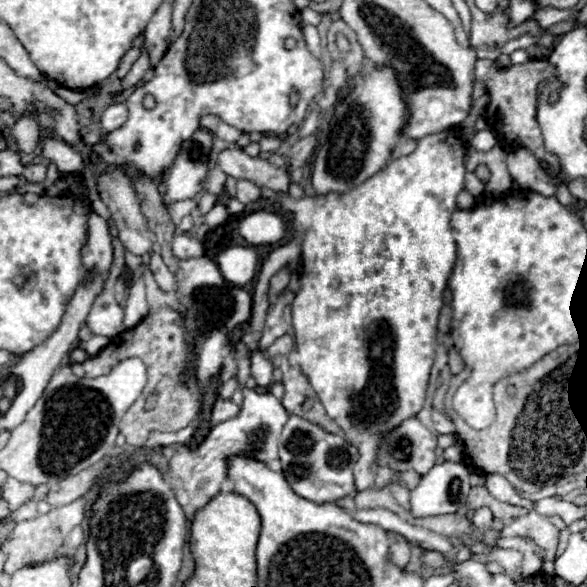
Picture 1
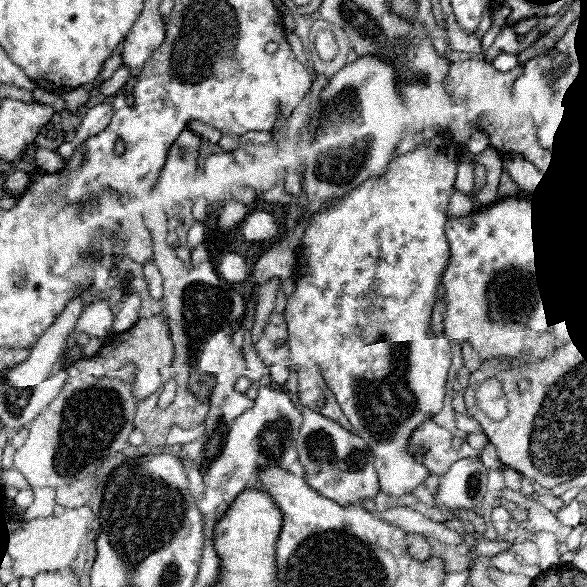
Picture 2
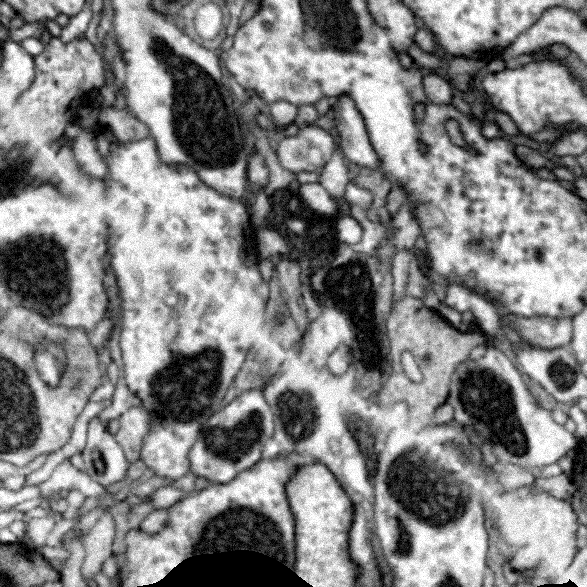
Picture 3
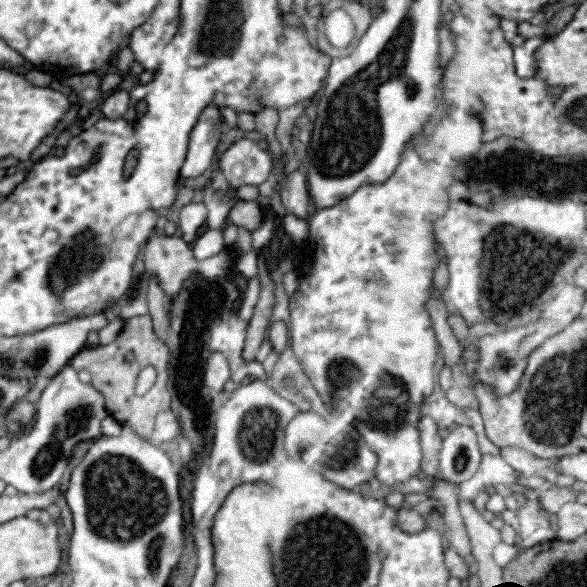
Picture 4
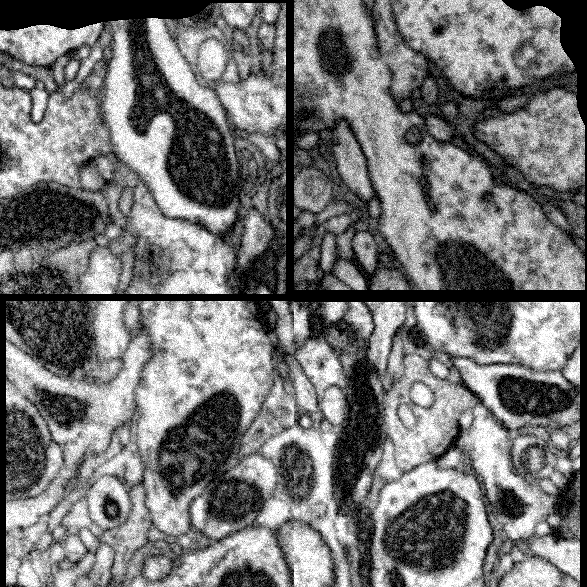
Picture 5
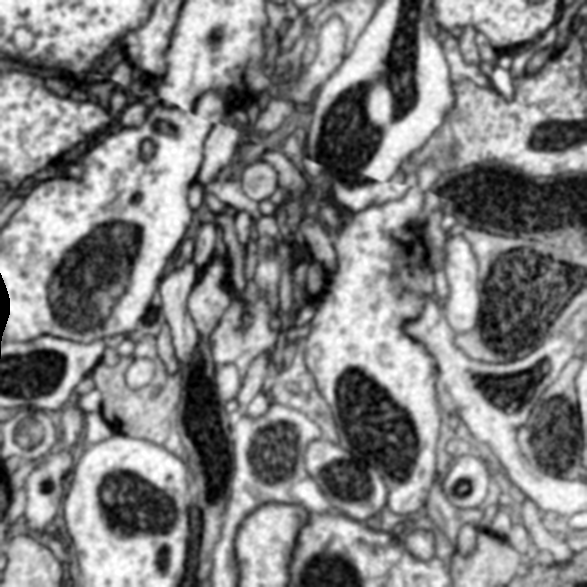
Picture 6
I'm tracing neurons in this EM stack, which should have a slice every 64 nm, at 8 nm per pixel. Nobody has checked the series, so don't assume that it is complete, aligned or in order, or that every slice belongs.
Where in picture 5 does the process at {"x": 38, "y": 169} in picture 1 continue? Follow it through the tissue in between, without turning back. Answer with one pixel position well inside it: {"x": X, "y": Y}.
{"x": 554, "y": 215}

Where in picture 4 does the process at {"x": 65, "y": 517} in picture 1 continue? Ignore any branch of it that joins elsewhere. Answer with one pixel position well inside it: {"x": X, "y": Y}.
{"x": 24, "y": 549}

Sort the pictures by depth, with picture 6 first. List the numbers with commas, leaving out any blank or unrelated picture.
6, 5, 4, 3, 2, 1

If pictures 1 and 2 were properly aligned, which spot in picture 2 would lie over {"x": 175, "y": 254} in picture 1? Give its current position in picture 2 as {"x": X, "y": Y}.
{"x": 170, "y": 254}

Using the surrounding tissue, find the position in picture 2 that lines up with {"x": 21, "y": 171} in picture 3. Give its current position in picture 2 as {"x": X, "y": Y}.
{"x": 523, "y": 194}

